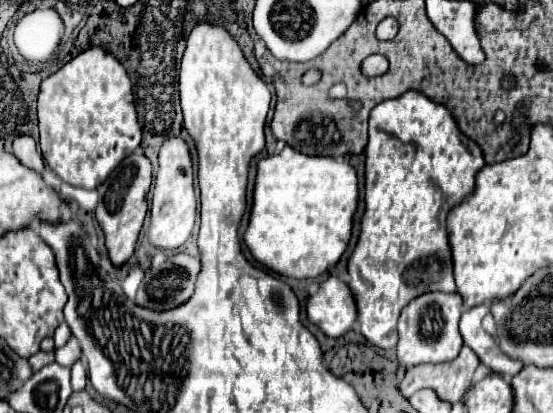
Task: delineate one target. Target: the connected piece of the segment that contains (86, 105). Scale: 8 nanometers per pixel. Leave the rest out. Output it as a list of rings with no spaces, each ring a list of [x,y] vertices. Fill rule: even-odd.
[[[102,48],[84,50],[72,58],[40,86],[38,128],[46,164],[66,184],[96,190],[142,140],[132,84],[124,66]]]

